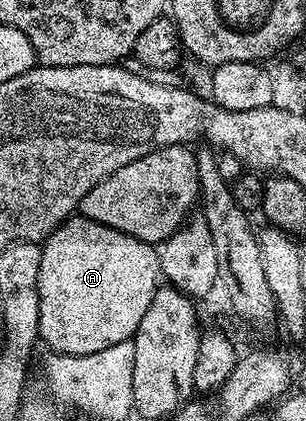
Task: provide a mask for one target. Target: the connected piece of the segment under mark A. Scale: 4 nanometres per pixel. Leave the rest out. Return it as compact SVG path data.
M72 216L60 224L42 243L41 276L37 292L41 300L39 336L48 351L73 356L89 356L113 348L113 344L134 339L141 319L149 312L153 296L161 285L159 252L150 242L142 242L120 230L109 228L101 220Z

